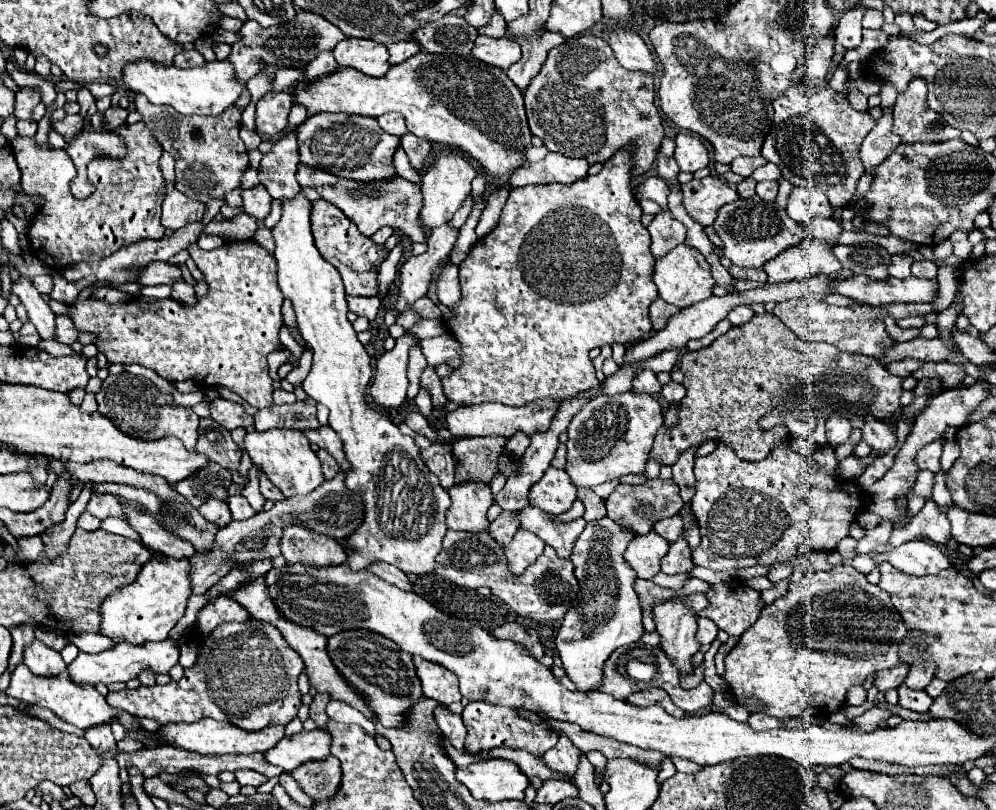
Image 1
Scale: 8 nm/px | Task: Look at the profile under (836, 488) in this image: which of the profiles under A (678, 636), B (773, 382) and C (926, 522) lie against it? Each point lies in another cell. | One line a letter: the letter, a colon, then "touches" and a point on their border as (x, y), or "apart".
A: apart
B: touches (745, 459)
C: apart

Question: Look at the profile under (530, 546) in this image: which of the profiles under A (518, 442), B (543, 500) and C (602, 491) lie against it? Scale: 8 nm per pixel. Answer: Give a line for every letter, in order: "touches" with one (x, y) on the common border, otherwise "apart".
A: apart
B: apart
C: apart

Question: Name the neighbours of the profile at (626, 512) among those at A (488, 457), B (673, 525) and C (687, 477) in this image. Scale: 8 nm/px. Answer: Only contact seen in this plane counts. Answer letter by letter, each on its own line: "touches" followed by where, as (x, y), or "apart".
A: apart
B: touches (663, 519)
C: touches (678, 491)

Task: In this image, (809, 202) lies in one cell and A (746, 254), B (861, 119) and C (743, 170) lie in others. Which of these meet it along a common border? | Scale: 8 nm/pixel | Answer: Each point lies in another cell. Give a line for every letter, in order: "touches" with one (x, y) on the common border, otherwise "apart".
A: touches (793, 219)
B: touches (820, 191)
C: apart

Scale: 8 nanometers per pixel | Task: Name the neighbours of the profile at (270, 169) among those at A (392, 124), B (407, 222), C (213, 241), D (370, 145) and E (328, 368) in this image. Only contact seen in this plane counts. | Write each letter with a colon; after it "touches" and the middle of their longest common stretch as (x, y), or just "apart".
A: apart
B: touches (295, 176)
C: apart
D: touches (298, 145)
E: touches (289, 197)

